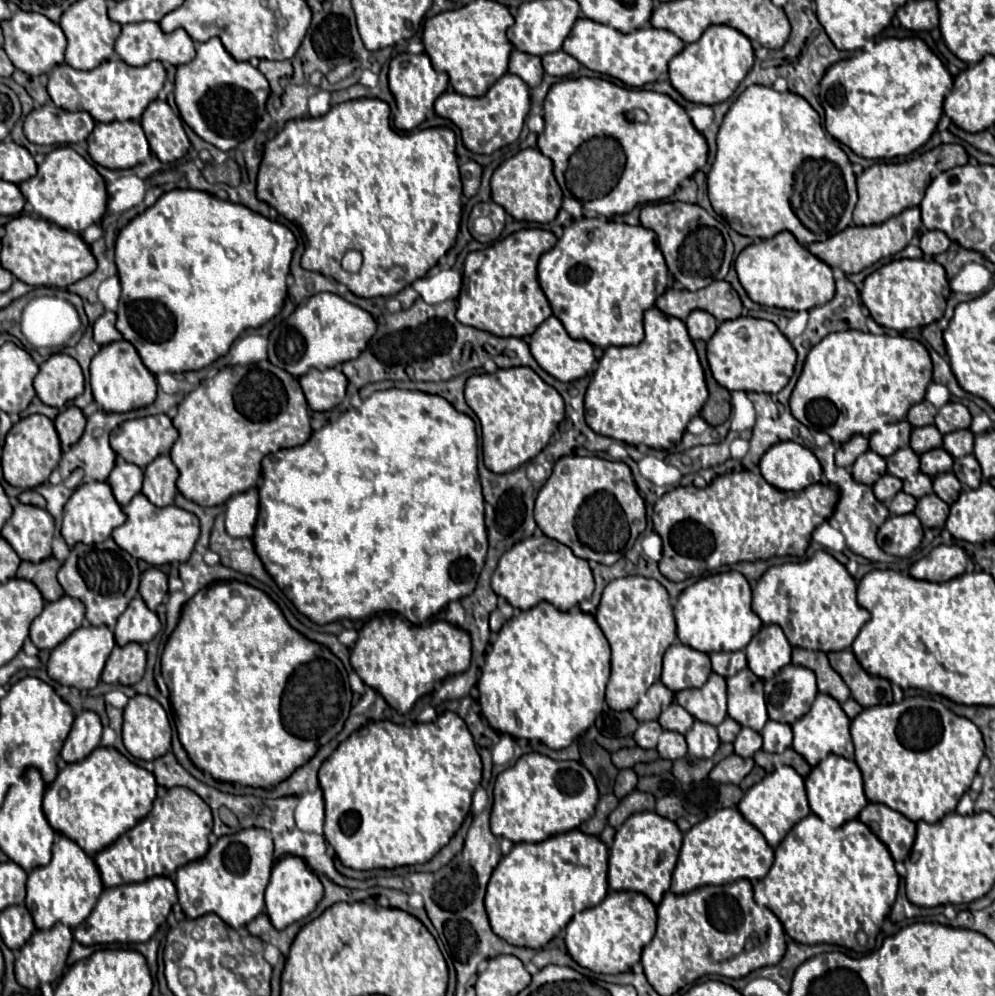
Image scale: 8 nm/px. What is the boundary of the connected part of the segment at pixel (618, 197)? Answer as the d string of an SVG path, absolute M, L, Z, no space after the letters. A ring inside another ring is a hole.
M578 77L554 83L544 101L544 121L546 127L538 135L538 149L552 159L554 175L564 195L580 199L586 209L604 217L628 213L638 203L668 199L682 179L704 167L708 157L704 135L694 127L684 107L680 107L672 97L648 89L622 87L606 79ZM634 109L642 109L648 119L644 123L630 121L628 113Z

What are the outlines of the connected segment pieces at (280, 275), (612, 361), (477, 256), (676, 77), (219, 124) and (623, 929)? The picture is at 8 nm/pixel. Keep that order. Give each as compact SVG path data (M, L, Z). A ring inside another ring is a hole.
M172 189L168 193L164 193L152 207L148 207L144 213L140 213L138 217L134 217L128 225L124 225L118 233L116 239L116 267L118 267L118 277L122 283L122 297L120 297L120 305L116 309L118 313L118 321L116 321L116 329L122 333L122 337L126 341L130 341L138 355L142 357L144 365L156 375L156 373L182 373L182 371L194 371L194 369L202 369L206 365L210 365L212 361L216 361L218 357L226 355L230 345L238 339L238 335L252 327L260 327L264 325L268 319L272 319L284 305L284 299L287 296L286 279L290 273L290 261L292 261L292 253L296 249L296 237L294 233L276 221L270 221L268 217L250 211L244 205L232 203L232 201L220 201L212 195L208 195L206 191L196 191L196 189Z
M650 307L644 313L644 331L646 335L638 345L606 347L585 394L585 421L604 437L612 437L628 445L646 445L668 451L680 443L688 421L700 413L708 399L704 369L700 365L696 347L688 337L686 325L678 317L668 317L658 307Z
M520 229L494 243L486 251L474 251L464 263L464 287L458 297L456 317L460 323L498 337L526 337L552 315L550 303L540 289L537 265L540 255L556 245L556 235L546 229Z
M710 25L702 37L694 43L688 43L672 61L670 61L670 83L672 87L692 103L716 105L726 101L740 81L748 75L754 65L754 49L746 35L728 25Z
M218 37L196 45L196 57L190 63L178 65L176 71L176 105L182 119L198 137L216 145L222 151L234 149L240 141L254 133L256 121L264 117L264 103L270 87L266 77L248 61L236 61Z
M608 891L606 899L602 903L598 903L596 907L584 909L572 917L572 921L566 927L566 949L578 965L582 965L594 973L622 973L640 961L642 949L644 949L644 945L648 945L652 941L654 933L656 933L656 905L644 893Z

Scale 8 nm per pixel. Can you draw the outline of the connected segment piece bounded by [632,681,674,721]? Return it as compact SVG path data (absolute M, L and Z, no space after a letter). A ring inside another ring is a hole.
M656 681L644 697L640 697L638 705L632 709L632 715L638 721L648 721L648 719L658 719L658 715L668 709L668 705L674 701L674 691L670 691L662 681Z

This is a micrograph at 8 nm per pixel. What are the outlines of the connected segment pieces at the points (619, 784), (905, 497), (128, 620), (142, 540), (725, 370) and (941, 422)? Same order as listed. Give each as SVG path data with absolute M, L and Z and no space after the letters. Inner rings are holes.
M620 769L618 777L616 777L616 785L614 785L614 793L618 799L624 799L628 793L632 793L636 789L638 783L638 775L632 769Z
M900 491L900 493L896 493L896 497L892 499L888 509L892 515L906 515L906 513L912 513L914 507L916 507L916 499L912 495Z
M134 597L128 605L128 609L118 617L118 623L114 627L116 643L126 645L130 641L146 645L156 633L160 631L160 621L154 611L144 605L142 597Z
M138 493L128 507L124 507L124 513L128 515L128 521L120 527L114 529L112 539L124 549L128 551L132 557L136 559L144 559L150 565L164 565L164 563L184 563L188 561L196 537L200 535L200 523L196 521L194 513L188 513L186 509L178 507L178 505L168 505L168 507L156 507L148 501L148 497L144 497L142 493Z
M738 317L722 321L708 341L708 363L714 379L728 391L778 393L790 381L796 367L796 351L788 337L766 319Z
M946 403L944 407L938 409L934 425L938 427L940 433L952 433L958 429L968 429L970 423L972 423L972 415L964 405L958 407L956 403Z

